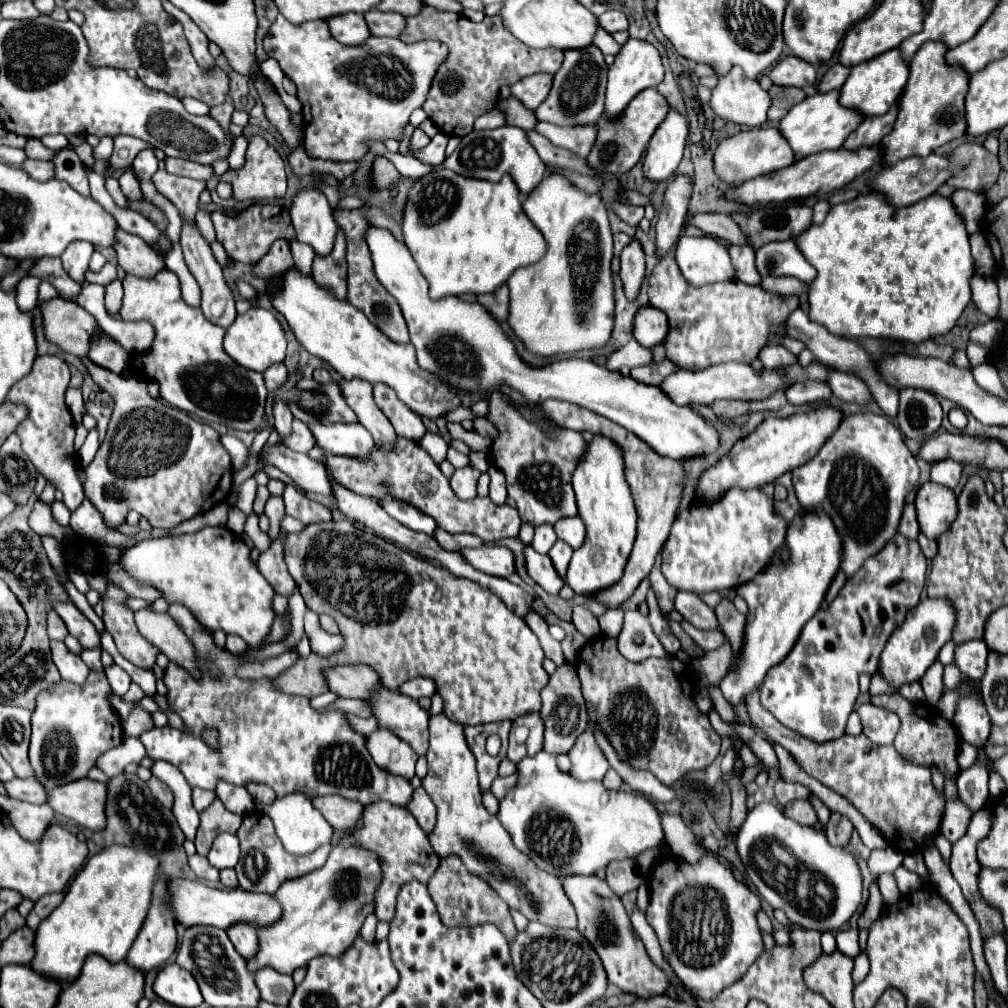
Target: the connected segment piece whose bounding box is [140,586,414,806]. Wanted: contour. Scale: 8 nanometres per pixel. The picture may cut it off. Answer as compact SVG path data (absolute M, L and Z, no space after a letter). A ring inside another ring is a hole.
M298 586L292 594L294 596L288 602L292 610L292 634L282 642L272 642L258 650L246 650L242 656L216 648L212 634L184 606L172 604L168 608L168 614L176 620L176 624L194 646L202 678L194 678L186 668L178 666L176 662L170 662L166 666L162 678L168 688L166 698L170 708L182 716L188 732L180 732L170 726L156 726L142 732L140 740L146 746L148 756L174 764L186 776L186 782L192 788L198 786L204 790L214 790L220 780L226 780L234 786L246 786L254 782L274 788L276 798L292 792L304 792L308 798L340 794L344 798L358 800L364 806L380 800L396 806L406 806L414 788L406 778L390 774L372 760L366 748L366 736L358 734L350 726L346 712L314 710L310 706L310 698L282 692L274 682L276 678L238 678L236 670L240 666L290 652L302 640L304 614L308 608ZM208 666L216 666L222 676L212 678L208 674ZM204 730L218 732L216 748L208 746L202 740Z

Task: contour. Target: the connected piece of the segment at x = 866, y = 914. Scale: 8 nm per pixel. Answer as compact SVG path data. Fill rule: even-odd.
M872 882L870 884L870 896L868 896L868 902L864 906L864 912L860 914L858 918L858 926L860 928L870 928L870 924L880 916L880 910L882 910L884 902L882 902L882 894L878 890L878 884Z

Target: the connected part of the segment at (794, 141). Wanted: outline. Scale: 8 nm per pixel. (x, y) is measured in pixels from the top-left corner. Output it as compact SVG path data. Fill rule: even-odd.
M832 90L826 94L816 92L808 98L804 98L800 104L792 106L788 116L784 116L780 120L778 130L790 144L790 148L794 152L794 160L802 160L810 154L818 154L824 150L838 150L840 144L846 140L846 136L858 128L858 124L862 122L862 116L856 110L840 106L838 94L840 94L838 90Z

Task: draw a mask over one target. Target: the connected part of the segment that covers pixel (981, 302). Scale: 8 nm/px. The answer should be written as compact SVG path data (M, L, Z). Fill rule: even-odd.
M976 274L972 278L970 286L972 286L972 302L976 304L976 308L990 318L998 318L1000 302L998 302L996 280L988 280L988 278L982 278L980 274Z

